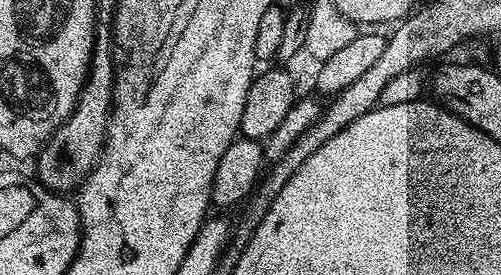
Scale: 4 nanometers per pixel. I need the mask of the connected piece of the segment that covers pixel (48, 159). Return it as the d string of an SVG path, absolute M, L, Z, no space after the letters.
M104 24L97 25L96 48L92 52L92 68L88 71L84 91L80 94L71 116L49 136L35 159L35 177L51 191L75 191L100 159L100 151L104 148L104 139L108 133L108 119L112 112L112 85L116 79L111 48L111 29Z

